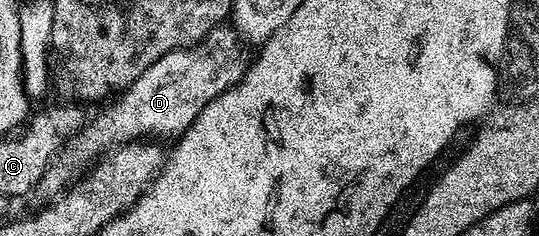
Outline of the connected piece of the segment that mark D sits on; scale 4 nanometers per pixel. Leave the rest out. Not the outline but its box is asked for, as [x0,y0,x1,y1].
[36,26,251,202]

